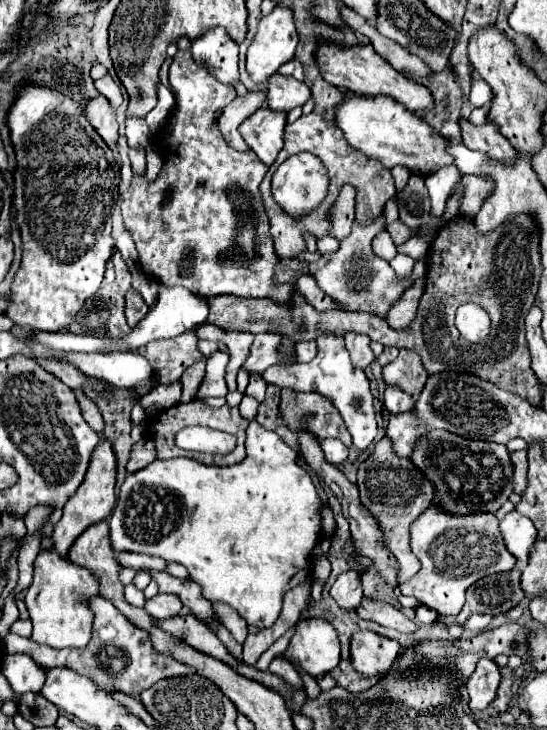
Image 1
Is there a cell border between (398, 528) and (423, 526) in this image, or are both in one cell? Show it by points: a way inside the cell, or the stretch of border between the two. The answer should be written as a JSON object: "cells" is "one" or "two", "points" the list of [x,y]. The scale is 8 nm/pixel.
{"cells":"two","points":[[400,584],[413,578],[420,570],[421,563],[410,549],[410,527],[431,505]]}

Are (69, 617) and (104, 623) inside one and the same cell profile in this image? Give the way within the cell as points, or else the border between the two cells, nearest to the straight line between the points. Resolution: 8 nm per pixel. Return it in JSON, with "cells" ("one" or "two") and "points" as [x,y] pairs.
{"cells":"two","points":[[84,648],[91,641],[92,625],[94,622],[94,614],[88,607],[88,599],[94,597],[94,595],[99,595]]}

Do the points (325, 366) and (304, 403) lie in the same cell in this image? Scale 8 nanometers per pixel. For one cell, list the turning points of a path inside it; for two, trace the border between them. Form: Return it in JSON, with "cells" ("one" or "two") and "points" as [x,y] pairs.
{"cells":"two","points":[[282,389],[322,394],[328,398],[328,401],[332,402],[332,405],[336,406],[336,409],[340,412],[340,417],[342,417]]}

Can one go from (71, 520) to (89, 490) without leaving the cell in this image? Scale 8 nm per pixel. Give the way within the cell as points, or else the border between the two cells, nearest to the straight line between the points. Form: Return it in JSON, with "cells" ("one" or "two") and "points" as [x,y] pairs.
{"cells":"one","points":[[89,509]]}

